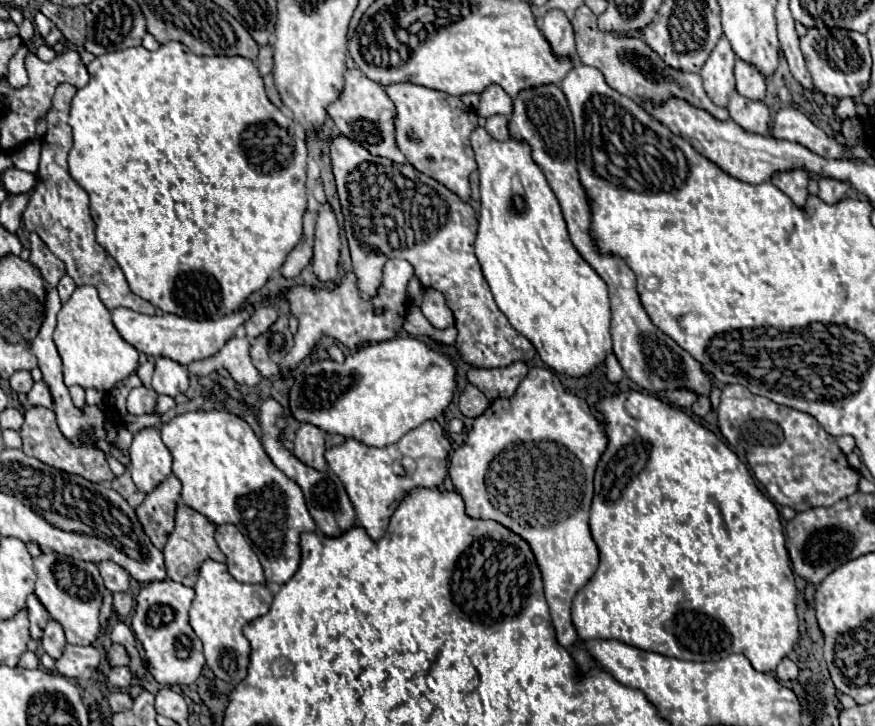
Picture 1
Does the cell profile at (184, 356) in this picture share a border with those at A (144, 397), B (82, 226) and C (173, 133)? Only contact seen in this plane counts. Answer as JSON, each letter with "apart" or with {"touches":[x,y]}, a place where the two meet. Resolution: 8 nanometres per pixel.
{"A":"apart","B":{"touches":[133,310]},"C":{"touches":[202,319]}}

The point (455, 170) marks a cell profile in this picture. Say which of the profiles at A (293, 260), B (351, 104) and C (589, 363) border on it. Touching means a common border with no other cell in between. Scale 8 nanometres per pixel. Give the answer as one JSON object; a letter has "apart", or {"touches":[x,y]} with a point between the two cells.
{"A":"apart","B":{"touches":[394,105]},"C":{"touches":[472,148]}}

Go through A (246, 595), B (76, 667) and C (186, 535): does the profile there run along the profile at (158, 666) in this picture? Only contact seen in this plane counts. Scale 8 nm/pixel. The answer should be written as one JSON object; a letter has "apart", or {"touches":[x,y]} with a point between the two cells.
{"A":{"touches":[193,628]},"B":"apart","C":{"touches":[185,585]}}

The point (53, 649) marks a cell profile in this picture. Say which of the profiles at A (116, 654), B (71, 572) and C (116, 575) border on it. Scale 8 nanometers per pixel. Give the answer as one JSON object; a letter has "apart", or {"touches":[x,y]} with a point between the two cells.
{"A":"apart","B":{"touches":[62,628]},"C":"apart"}

